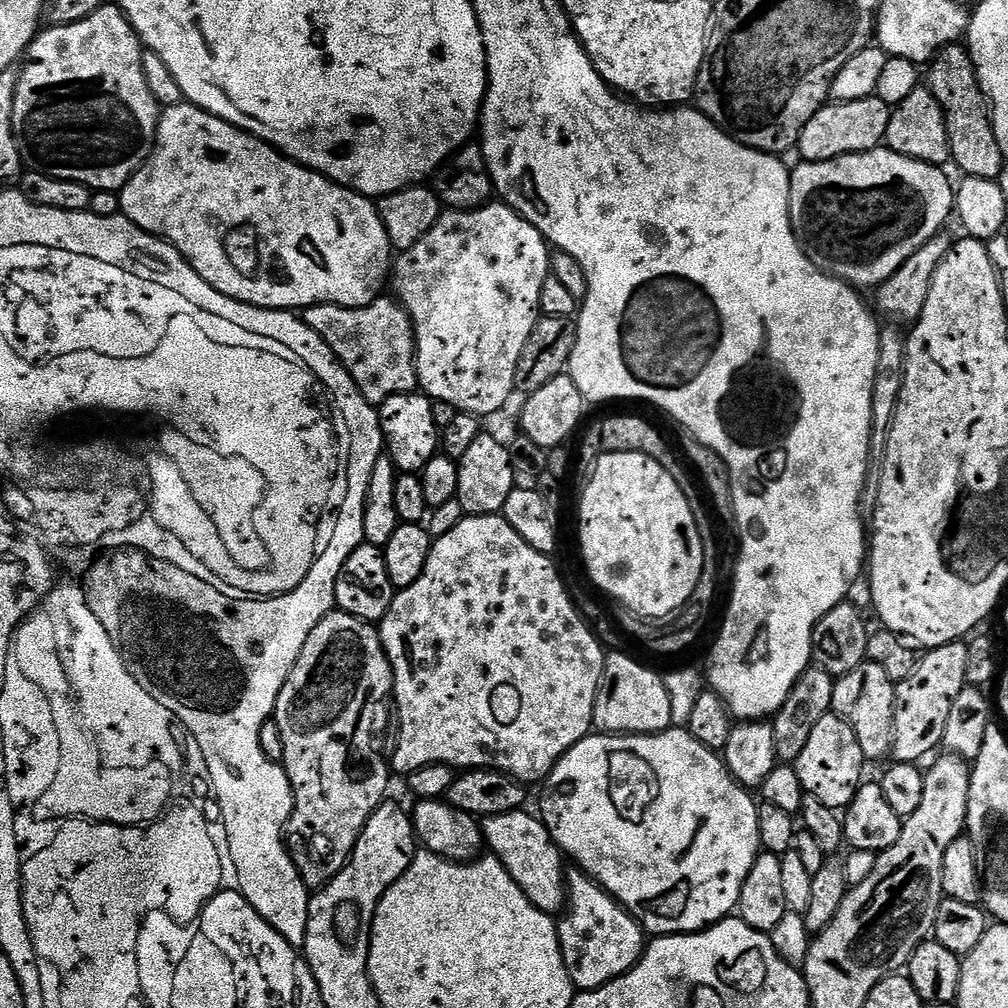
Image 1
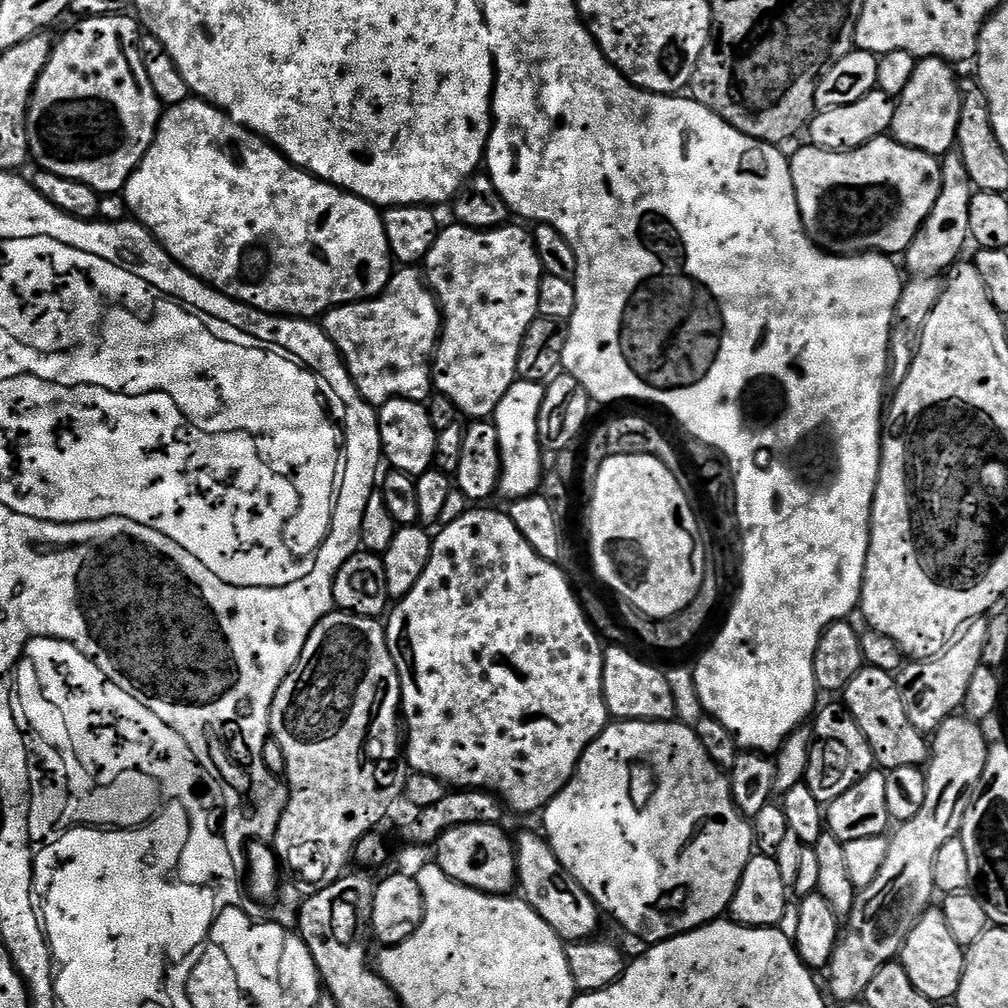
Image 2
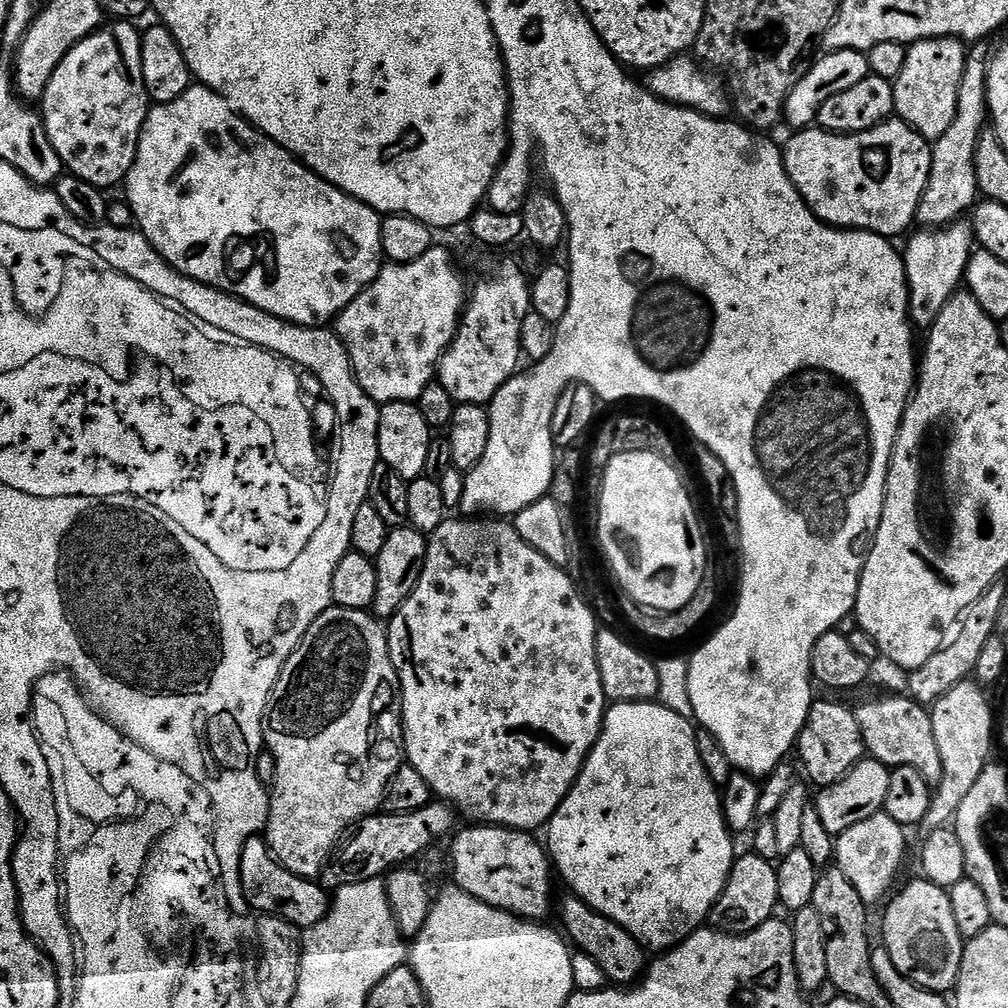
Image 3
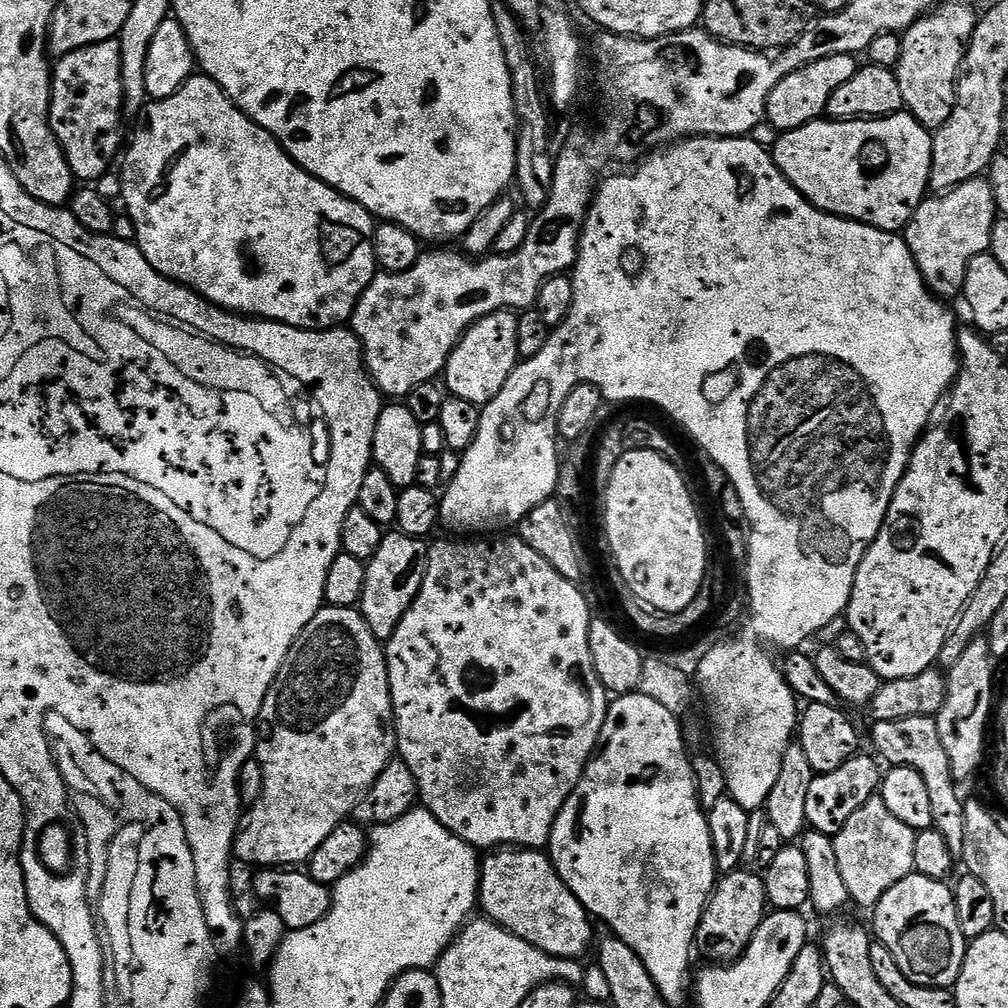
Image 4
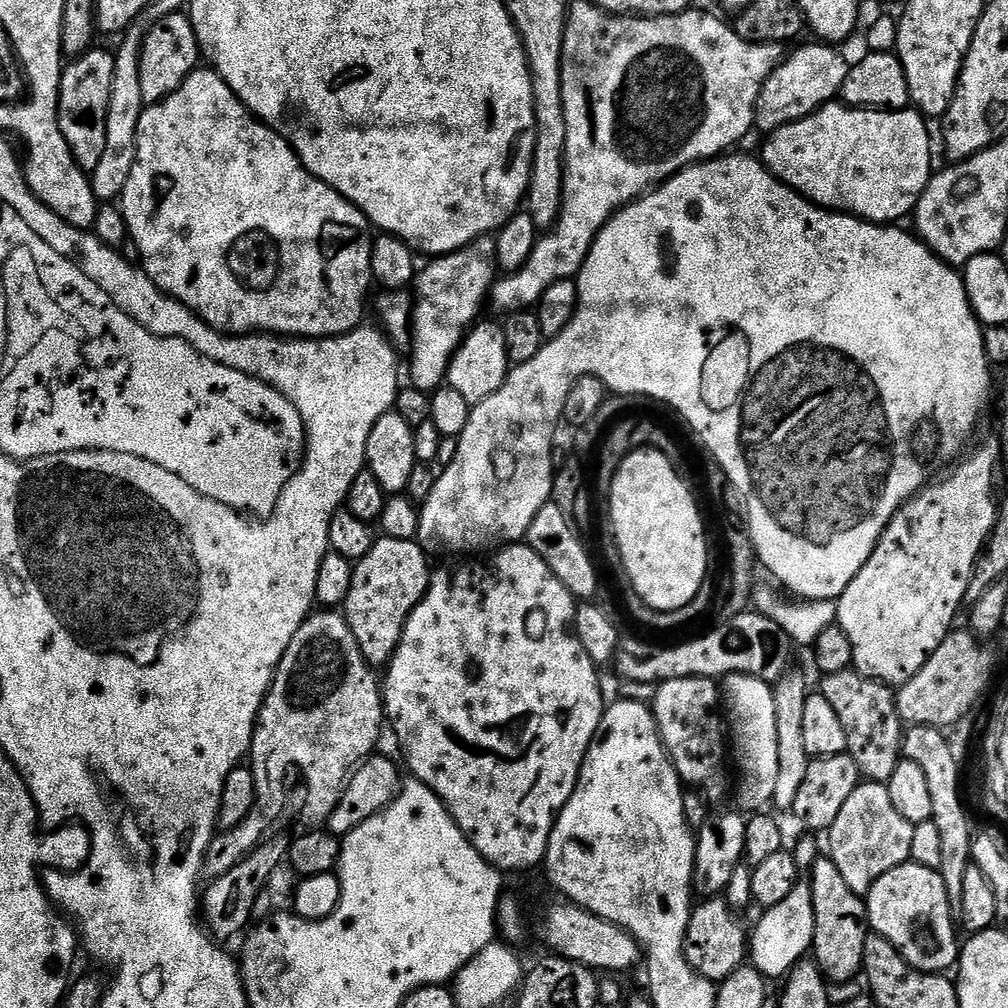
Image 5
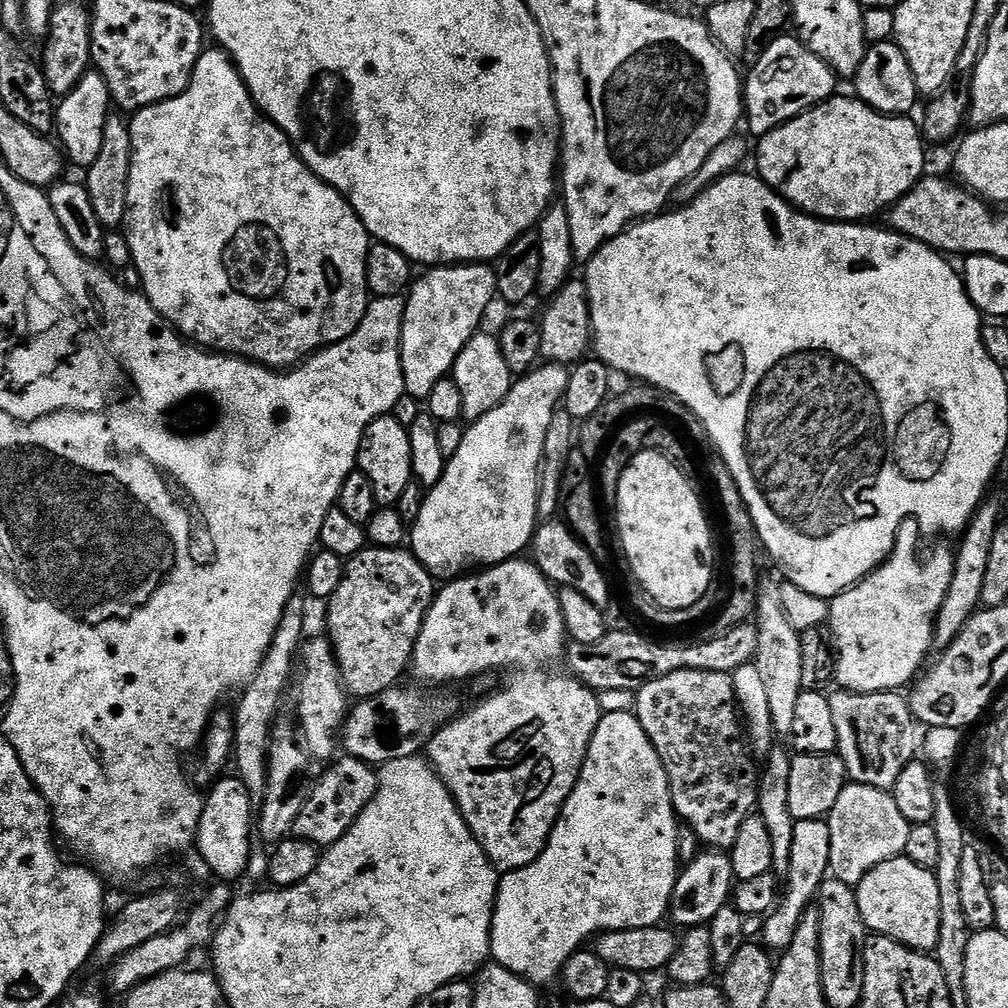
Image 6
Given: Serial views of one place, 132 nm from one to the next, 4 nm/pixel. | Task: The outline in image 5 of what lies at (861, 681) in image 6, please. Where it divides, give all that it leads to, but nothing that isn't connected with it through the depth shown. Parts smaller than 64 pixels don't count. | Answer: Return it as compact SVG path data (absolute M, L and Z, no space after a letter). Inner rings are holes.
M992 438L978 444L948 470L953 472L945 471L945 476L937 484L925 484L893 514L892 521L885 526L876 543L872 557L836 600L836 623L846 630L846 638L850 638L852 668L870 680L889 686L904 684L922 670L930 654L934 654L934 650L938 650L949 632L953 631L955 624L952 623L964 604L966 586L970 586L972 567L983 552L998 519L996 471L1002 467L1000 442Z

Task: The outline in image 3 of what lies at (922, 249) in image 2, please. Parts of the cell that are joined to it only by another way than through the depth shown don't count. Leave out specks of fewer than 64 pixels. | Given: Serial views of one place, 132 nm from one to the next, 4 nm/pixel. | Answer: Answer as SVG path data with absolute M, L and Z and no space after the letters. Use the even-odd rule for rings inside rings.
M984 46L973 47L968 52L968 61L962 74L962 86L958 86L958 110L954 114L954 122L946 129L946 134L932 144L932 161L930 162L930 178L926 182L926 190L922 194L922 202L918 202L915 223L921 229L946 228L961 218L967 217L978 203L978 174L974 174L974 150L978 138L986 131L990 120L988 107L988 70L990 52Z

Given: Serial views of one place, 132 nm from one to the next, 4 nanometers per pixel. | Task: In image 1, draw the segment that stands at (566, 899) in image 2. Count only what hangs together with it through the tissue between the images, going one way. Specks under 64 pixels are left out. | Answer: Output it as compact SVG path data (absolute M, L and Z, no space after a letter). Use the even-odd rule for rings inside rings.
M521 810L490 816L483 821L482 831L487 851L506 866L510 878L518 882L522 894L530 898L535 908L549 914L565 911L566 860L539 815L531 816L528 810Z

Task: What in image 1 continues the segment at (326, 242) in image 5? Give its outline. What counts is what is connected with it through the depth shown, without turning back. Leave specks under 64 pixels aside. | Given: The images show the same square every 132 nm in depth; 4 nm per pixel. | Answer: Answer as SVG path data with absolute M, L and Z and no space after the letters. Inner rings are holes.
M187 102L173 104L165 107L160 113L160 125L156 127L156 142L152 149L152 155L145 160L143 166L139 168L128 179L128 183L120 189L118 193L120 197L120 211L123 215L128 217L130 222L134 222L142 231L148 232L151 236L158 236L162 240L167 240L168 243L173 244L180 253L192 265L192 268L201 278L206 282L210 282L210 286L214 286L214 290L218 290L222 294L226 294L230 298L234 298L243 304L253 304L255 308L278 308L281 310L303 310L310 306L318 306L319 304L337 304L343 308L361 308L362 306L370 306L370 302L381 299L382 293L380 292L390 280L390 269L394 263L394 249L392 243L388 241L386 234L386 226L382 226L382 218L380 217L380 209L369 197L361 196L358 192L353 192L351 188L343 188L341 184L335 184L334 181L323 176L320 172L313 172L311 168L304 167L303 164L298 164L294 160L289 160L284 153L279 152L271 144L266 143L264 140L259 140L257 136L252 136L248 132L243 132L238 126L234 126L230 122L226 122L222 118L218 118L214 114L210 114L206 110L197 108L196 105Z

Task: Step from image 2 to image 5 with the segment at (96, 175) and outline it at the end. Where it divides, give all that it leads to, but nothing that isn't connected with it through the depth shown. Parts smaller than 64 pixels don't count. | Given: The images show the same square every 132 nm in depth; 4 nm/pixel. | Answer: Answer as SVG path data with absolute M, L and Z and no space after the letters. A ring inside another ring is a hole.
M89 50L77 56L60 74L60 101L58 122L78 166L83 172L92 173L94 166L106 150L106 110L110 106L110 82L114 82L115 55Z

